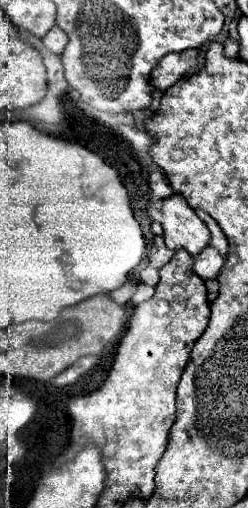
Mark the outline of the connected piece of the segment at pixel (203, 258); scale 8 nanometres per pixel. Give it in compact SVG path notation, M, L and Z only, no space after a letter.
M207 246L203 252L199 252L199 254L195 256L195 266L193 266L193 270L195 270L195 274L197 274L199 278L211 280L211 278L217 278L217 274L219 274L219 270L221 270L223 264L225 264L225 258L223 258L215 248Z

